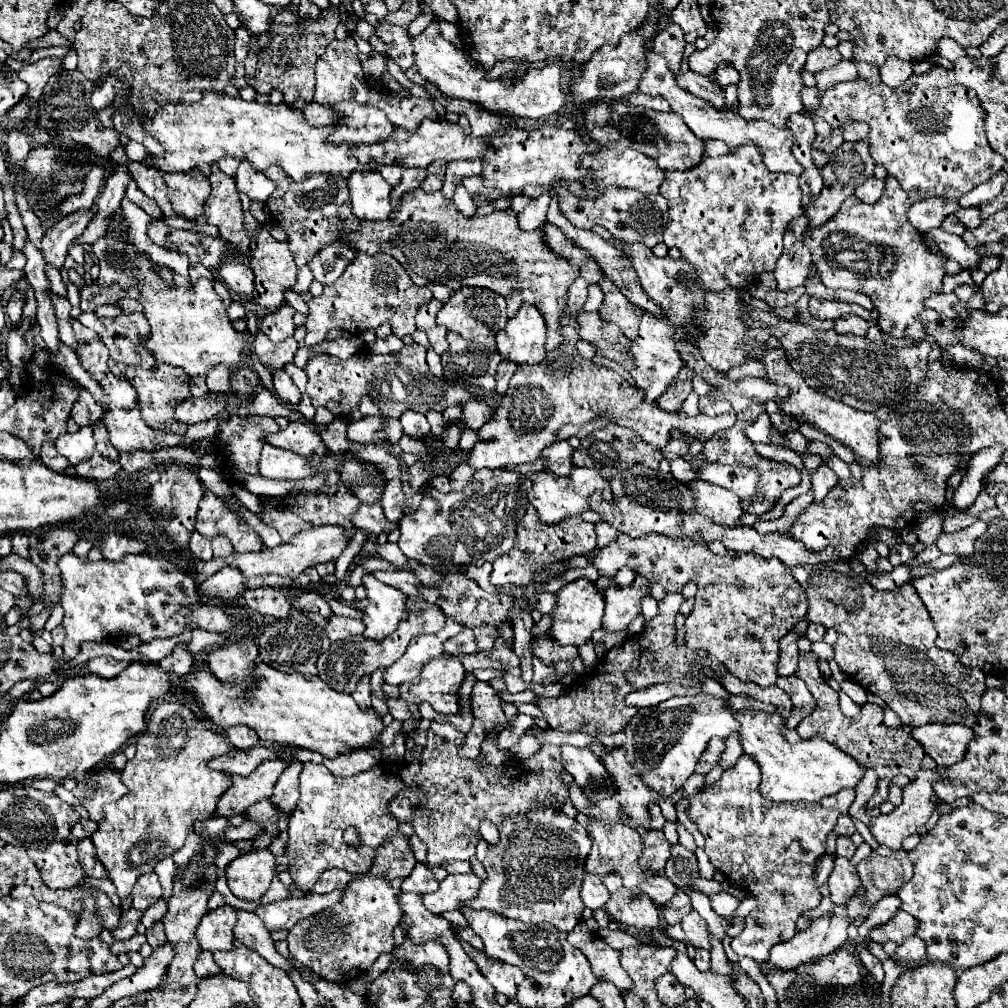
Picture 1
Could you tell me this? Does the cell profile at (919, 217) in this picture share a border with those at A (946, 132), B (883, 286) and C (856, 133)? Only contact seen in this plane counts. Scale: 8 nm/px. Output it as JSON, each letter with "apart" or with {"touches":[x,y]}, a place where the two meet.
{"A":{"touches":[934,198]},"B":{"touches":[911,223]},"C":"apart"}

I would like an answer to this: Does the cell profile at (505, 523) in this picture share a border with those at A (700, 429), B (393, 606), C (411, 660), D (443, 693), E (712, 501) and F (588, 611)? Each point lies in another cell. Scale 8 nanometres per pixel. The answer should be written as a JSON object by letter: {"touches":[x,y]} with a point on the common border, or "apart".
{"A":{"touches":[474,474]},"B":"apart","C":"apart","D":"apart","E":"apart","F":"apart"}

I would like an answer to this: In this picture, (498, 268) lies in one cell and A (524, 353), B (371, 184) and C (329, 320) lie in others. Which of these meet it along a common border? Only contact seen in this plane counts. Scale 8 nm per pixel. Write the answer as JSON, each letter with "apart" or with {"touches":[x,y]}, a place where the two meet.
{"A":{"touches":[541,314]},"B":{"touches":[375,221]},"C":{"touches":[398,261]}}

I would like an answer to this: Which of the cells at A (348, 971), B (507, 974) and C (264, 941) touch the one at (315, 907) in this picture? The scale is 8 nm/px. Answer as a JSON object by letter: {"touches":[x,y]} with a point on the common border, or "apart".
{"A":{"touches":[318,912]},"B":"apart","C":{"touches":[262,921]}}

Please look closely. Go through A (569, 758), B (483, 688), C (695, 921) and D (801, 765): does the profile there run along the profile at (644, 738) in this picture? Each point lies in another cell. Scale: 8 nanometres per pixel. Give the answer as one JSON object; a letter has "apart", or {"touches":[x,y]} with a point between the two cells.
{"A":{"touches":[611,777]},"B":"apart","C":"apart","D":{"touches":[737,721]}}

